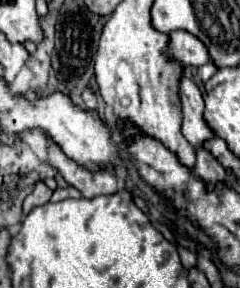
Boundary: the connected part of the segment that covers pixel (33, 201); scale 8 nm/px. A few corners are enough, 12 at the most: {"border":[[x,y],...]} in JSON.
{"border":[[43,182],[23,202],[23,214],[47,204],[51,192]]}

